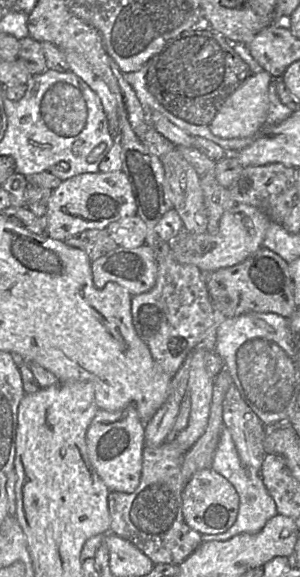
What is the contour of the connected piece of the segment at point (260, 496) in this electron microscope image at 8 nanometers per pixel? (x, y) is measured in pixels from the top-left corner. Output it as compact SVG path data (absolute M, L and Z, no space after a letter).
M223 428L215 450L210 468L225 477L236 489L239 496L239 509L234 524L225 532L219 534L203 534L203 541L226 541L241 533L257 533L266 522L277 513L276 505L257 473L250 473L242 464L238 450L231 433Z

